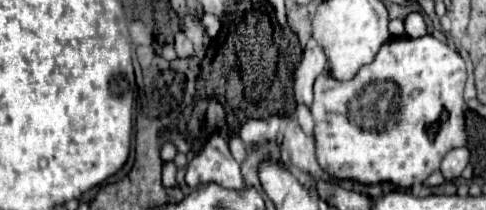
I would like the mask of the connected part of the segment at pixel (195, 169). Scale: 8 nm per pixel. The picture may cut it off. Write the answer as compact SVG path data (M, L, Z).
M213 134L205 148L189 162L185 180L191 188L215 182L235 192L245 190L245 180L241 176L239 164L233 160L225 138L219 134Z

